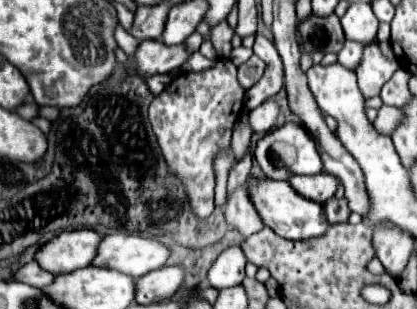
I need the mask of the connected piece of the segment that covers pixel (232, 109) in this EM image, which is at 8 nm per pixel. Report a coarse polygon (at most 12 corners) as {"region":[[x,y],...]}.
{"region":[[236,66],[178,74],[148,118],[194,214],[214,210],[212,160],[230,144]]}

